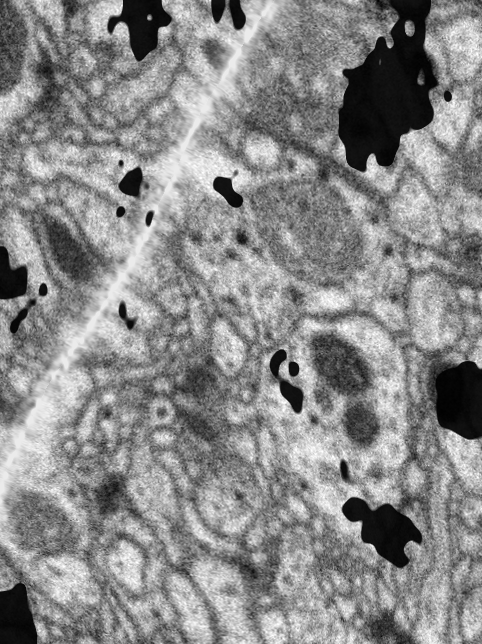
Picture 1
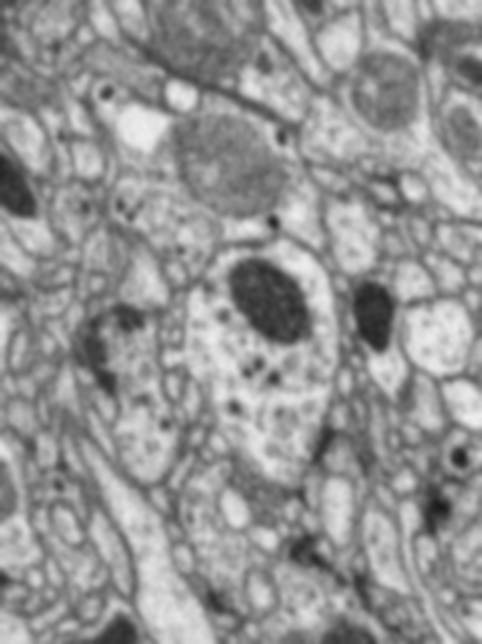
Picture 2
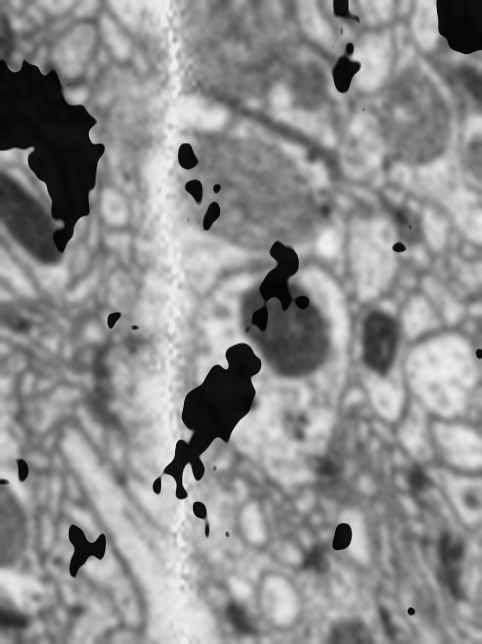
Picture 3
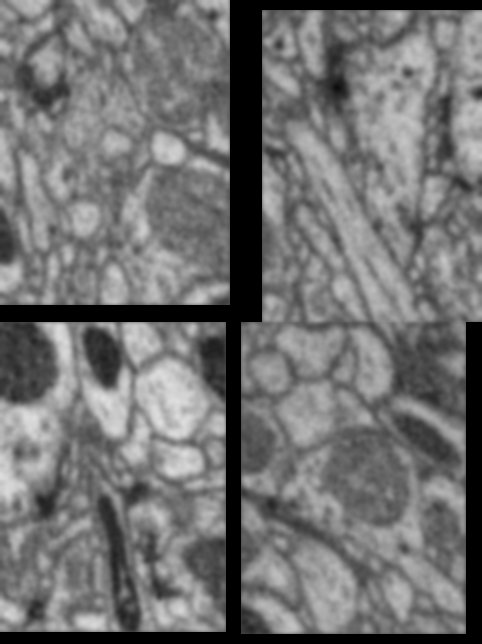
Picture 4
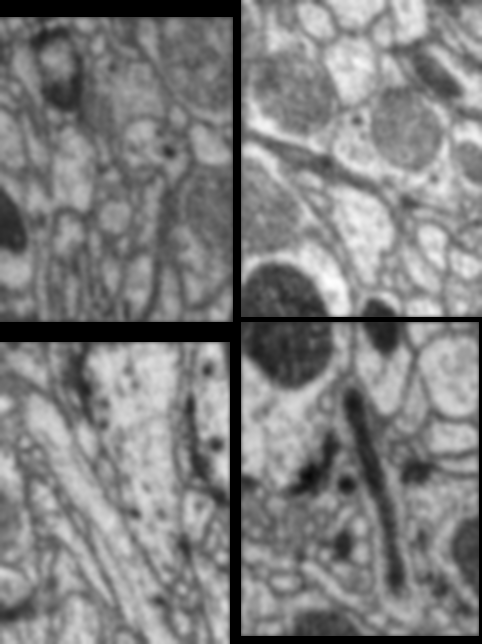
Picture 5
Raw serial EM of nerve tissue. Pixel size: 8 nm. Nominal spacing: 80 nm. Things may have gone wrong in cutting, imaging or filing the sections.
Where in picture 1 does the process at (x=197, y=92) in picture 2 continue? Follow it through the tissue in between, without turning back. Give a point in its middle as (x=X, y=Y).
(x=262, y=153)

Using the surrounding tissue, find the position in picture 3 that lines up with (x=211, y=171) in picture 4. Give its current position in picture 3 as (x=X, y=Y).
(x=265, y=149)

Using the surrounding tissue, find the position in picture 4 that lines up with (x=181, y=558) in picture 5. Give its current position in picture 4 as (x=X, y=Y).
(x=416, y=246)

